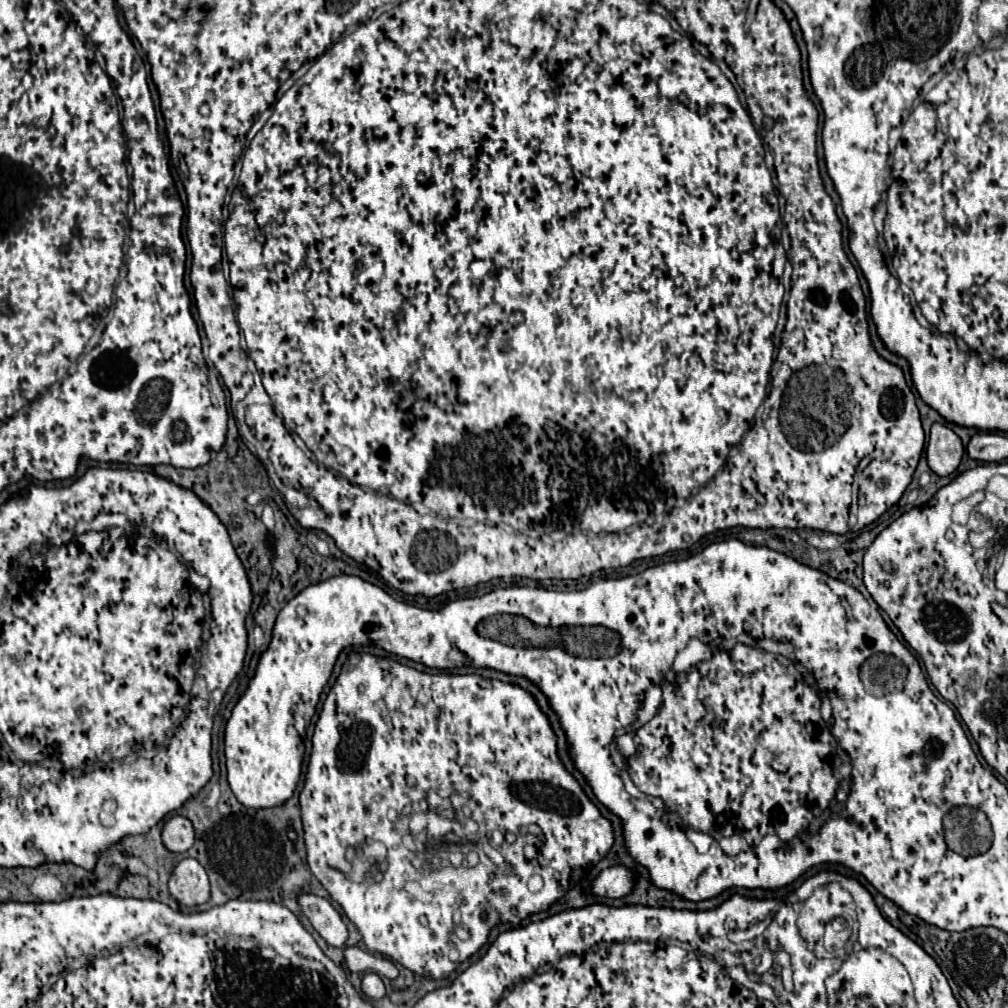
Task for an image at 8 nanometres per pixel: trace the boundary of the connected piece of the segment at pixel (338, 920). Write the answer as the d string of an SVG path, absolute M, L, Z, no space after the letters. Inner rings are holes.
M298 894L298 904L302 908L302 914L310 920L312 928L332 946L344 948L344 942L348 938L348 930L342 922L342 916L334 910L334 906L314 894Z

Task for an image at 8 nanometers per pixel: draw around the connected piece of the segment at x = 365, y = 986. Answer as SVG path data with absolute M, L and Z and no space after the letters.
M374 972L364 974L364 978L362 978L362 992L364 992L368 998L374 998L374 1000L384 998L386 990L384 990L382 978Z

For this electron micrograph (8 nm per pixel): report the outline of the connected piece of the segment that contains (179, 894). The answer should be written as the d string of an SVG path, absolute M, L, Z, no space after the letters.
M194 858L182 860L168 880L168 894L188 908L206 904L210 900L210 884L200 862Z

